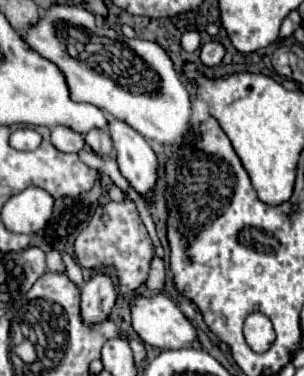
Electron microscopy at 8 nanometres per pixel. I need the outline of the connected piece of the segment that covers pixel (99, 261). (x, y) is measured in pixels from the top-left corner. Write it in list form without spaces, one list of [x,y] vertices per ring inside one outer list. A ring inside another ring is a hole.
[[[127,199],[127,203],[110,201],[98,207],[87,229],[83,229],[75,241],[75,257],[81,267],[115,267],[119,275],[119,291],[123,295],[131,295],[133,291],[137,291],[147,281],[153,247],[147,229],[135,209],[135,203]]]

